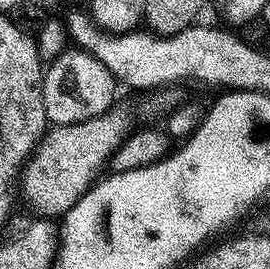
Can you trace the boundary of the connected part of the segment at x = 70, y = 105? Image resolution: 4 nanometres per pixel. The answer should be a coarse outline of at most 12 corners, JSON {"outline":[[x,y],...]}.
{"outline":[[64,50],[46,67],[48,123],[68,126],[116,105],[114,76]]}

